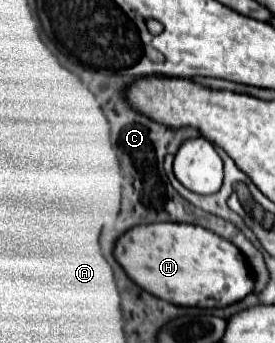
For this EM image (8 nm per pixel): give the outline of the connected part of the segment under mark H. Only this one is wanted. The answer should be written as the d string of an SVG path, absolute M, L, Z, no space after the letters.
M137 225L117 239L113 255L135 285L173 305L225 307L253 291L253 277L243 253L231 241L197 225Z

